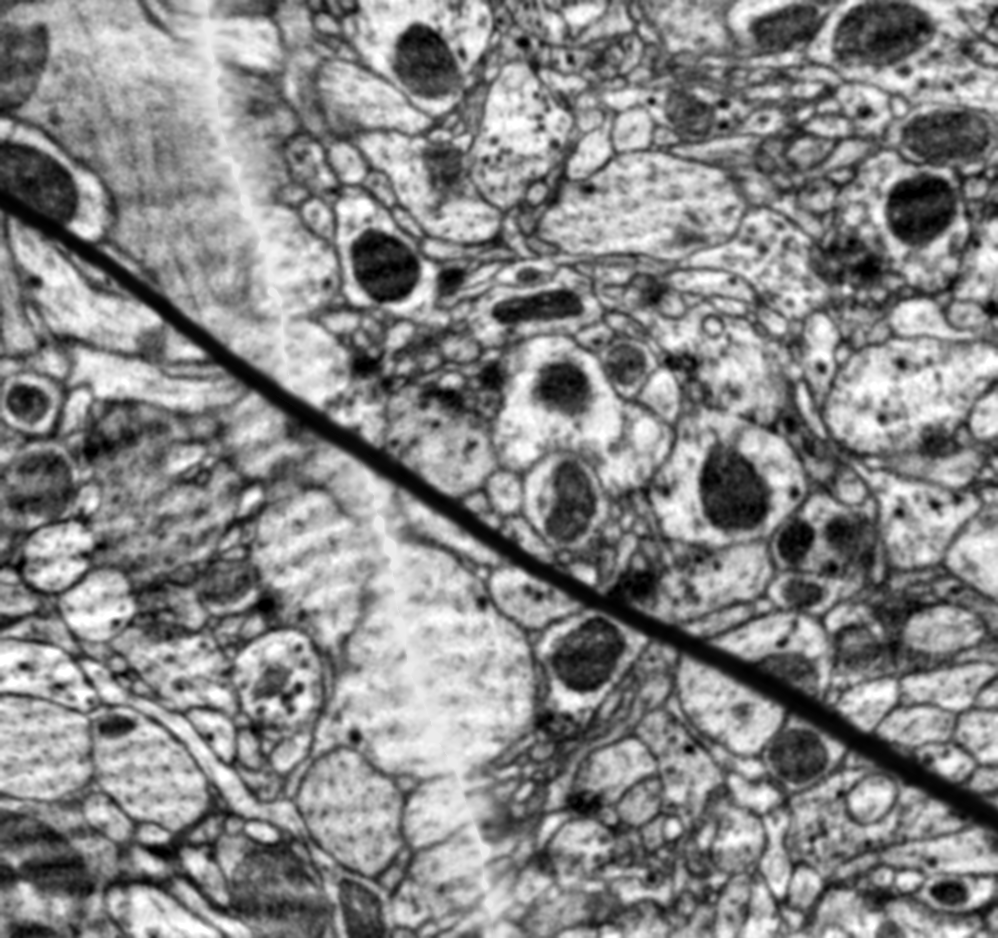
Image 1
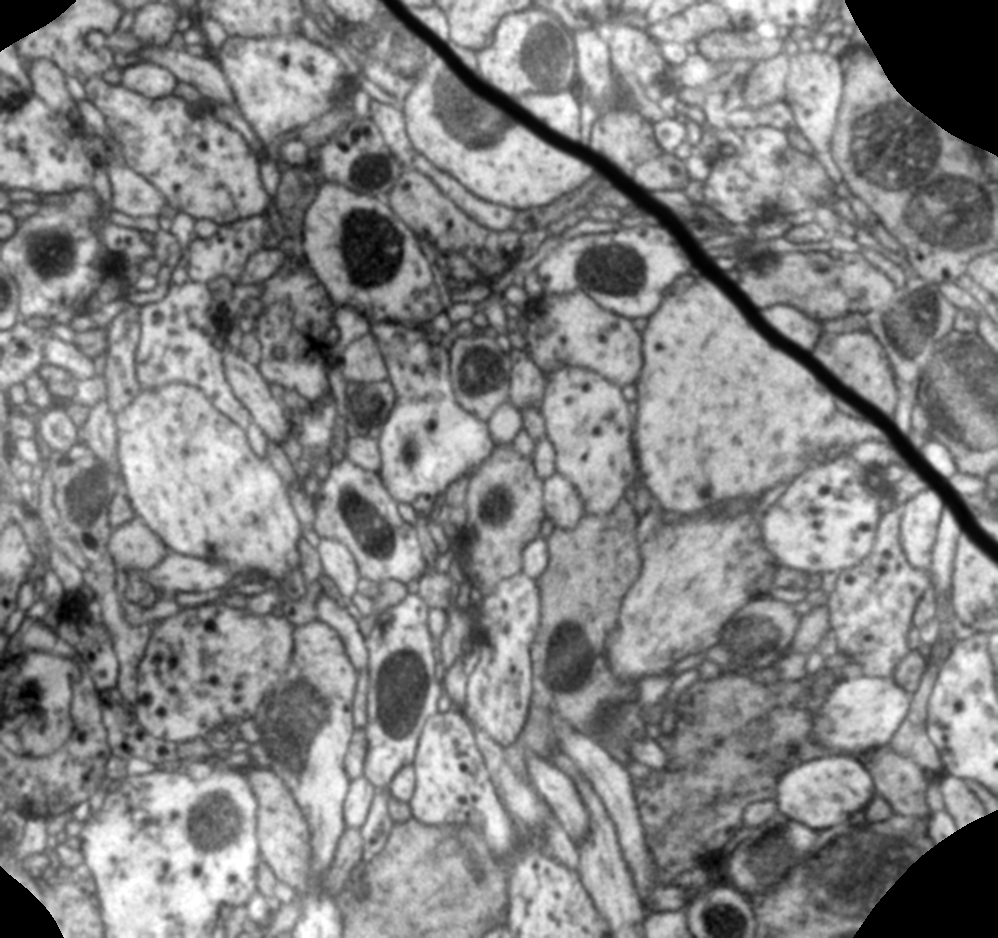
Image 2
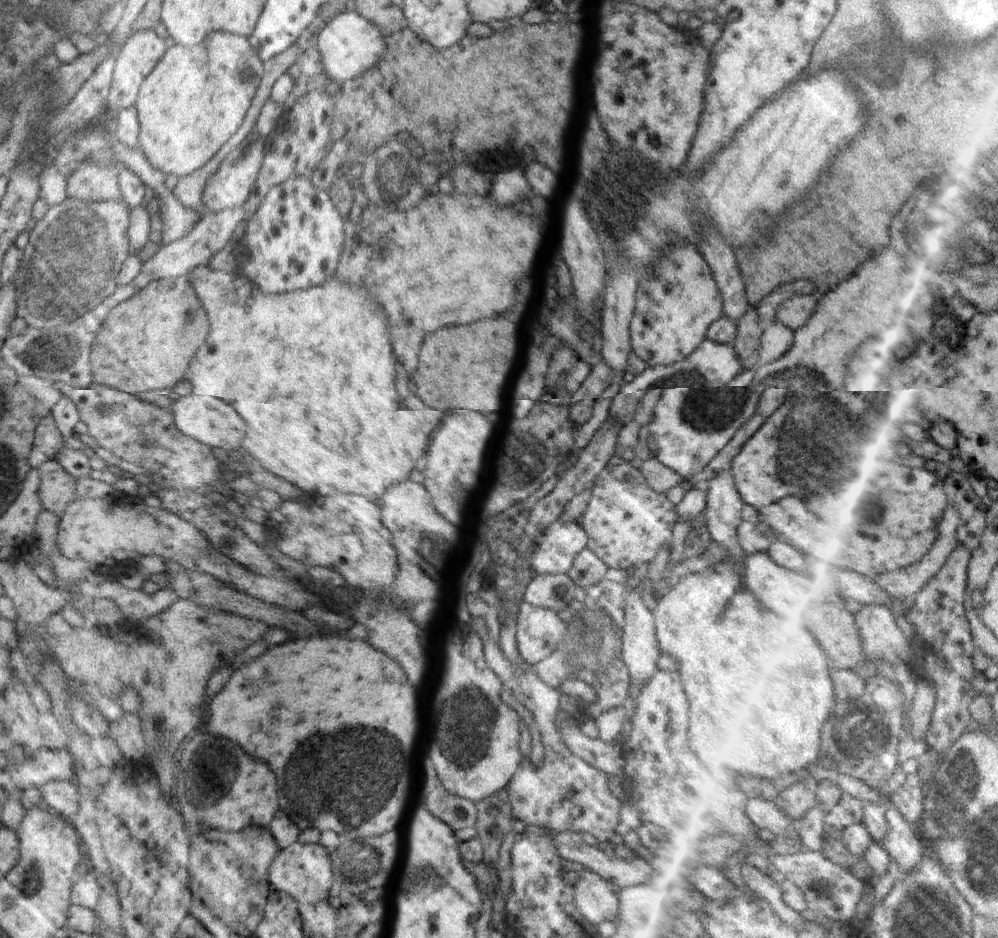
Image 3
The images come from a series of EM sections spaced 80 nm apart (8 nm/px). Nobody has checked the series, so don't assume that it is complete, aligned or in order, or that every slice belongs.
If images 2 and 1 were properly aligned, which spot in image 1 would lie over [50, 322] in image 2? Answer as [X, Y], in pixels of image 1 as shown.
[869, 166]

